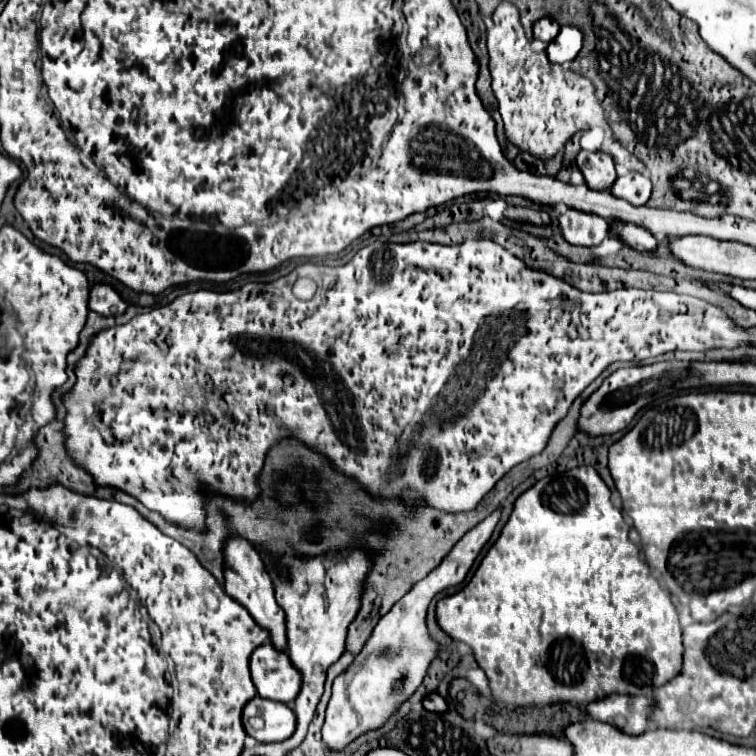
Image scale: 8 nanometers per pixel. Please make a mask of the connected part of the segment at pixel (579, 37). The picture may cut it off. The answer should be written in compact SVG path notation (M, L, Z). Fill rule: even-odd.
M561 26L561 32L557 34L557 38L551 40L547 46L547 56L555 64L565 64L579 54L581 46L583 46L583 34L579 32L579 28Z

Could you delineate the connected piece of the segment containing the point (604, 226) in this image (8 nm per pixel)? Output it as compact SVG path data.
M569 208L559 216L559 226L565 240L577 246L599 246L609 234L607 220L593 212L581 212L575 208Z

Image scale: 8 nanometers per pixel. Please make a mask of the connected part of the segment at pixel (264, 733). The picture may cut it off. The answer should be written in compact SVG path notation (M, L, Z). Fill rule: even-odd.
M255 696L251 702L247 702L243 710L243 726L245 732L257 742L283 742L295 730L295 714L283 702L273 702ZM255 716L263 720L261 728L253 728L249 724L249 720Z

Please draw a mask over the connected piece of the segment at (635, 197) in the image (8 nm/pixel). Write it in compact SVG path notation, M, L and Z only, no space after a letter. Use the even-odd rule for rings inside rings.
M629 172L625 176L619 176L613 182L611 194L627 200L633 206L643 206L647 204L649 194L651 194L651 180L639 172Z

